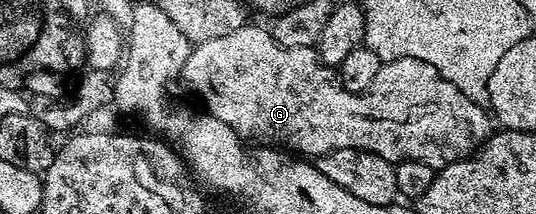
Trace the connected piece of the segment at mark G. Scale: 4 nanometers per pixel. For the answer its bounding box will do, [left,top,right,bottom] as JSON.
[181,23,493,171]

